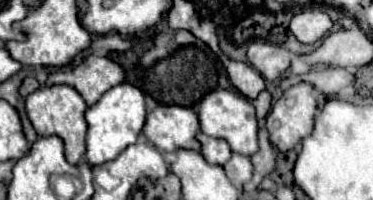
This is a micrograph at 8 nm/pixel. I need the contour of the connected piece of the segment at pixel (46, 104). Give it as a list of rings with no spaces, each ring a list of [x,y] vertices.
[[[71,86],[39,88],[25,98],[25,112],[27,112],[27,118],[31,120],[35,132],[39,136],[53,136],[53,134],[59,136],[65,144],[65,158],[69,164],[79,164],[85,154],[85,132],[87,132],[87,122],[83,116],[85,110],[87,110],[85,100]]]

